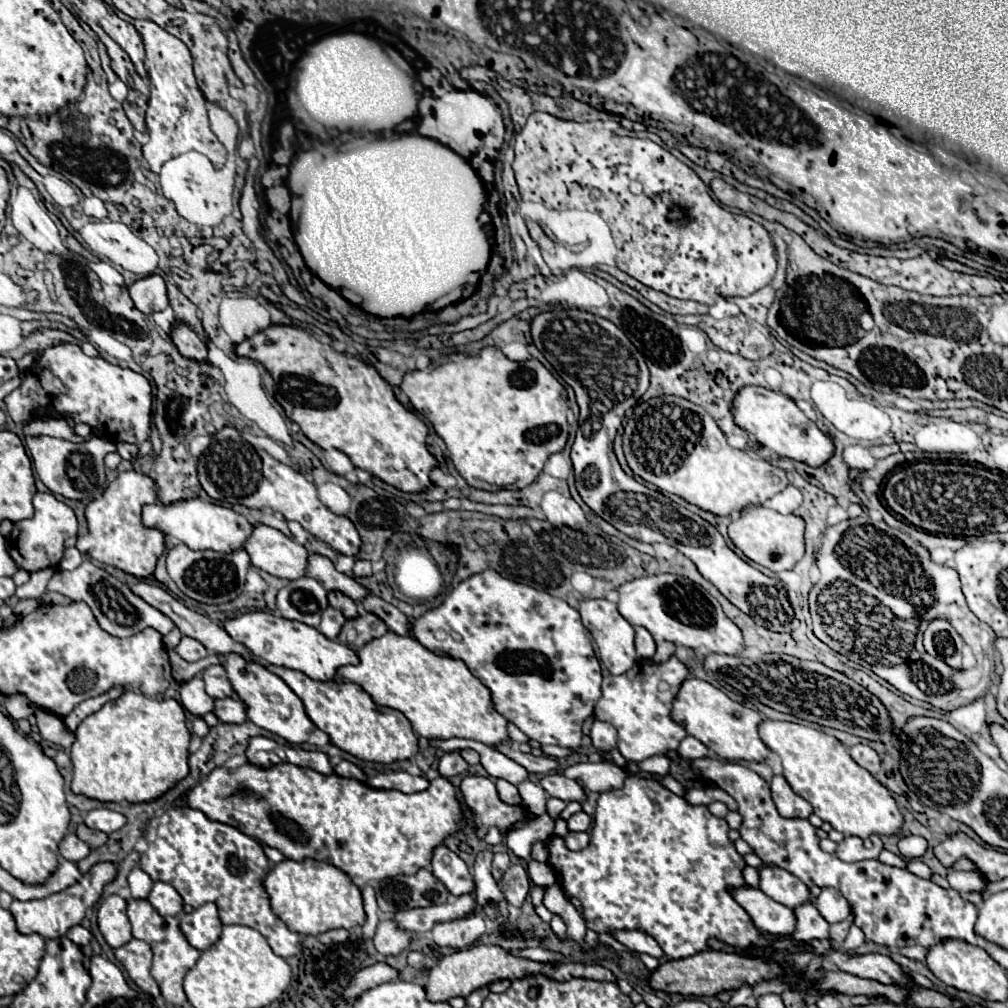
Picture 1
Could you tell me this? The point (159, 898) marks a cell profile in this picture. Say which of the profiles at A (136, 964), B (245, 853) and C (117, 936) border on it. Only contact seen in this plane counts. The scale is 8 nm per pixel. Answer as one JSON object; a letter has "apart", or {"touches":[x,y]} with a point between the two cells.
{"A":"apart","B":{"touches":[173,888]},"C":"apart"}

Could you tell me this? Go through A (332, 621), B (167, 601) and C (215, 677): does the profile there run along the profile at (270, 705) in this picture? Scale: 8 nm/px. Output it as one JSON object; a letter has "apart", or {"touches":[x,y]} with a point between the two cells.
{"A":"apart","B":{"touches":[239,656]},"C":{"touches":[227,677]}}

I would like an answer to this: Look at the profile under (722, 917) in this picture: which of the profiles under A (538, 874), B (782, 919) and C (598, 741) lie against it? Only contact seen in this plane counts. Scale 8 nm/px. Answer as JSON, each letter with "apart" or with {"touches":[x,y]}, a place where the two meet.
{"A":{"touches":[552,869]},"B":{"touches":[749,915]},"C":"apart"}

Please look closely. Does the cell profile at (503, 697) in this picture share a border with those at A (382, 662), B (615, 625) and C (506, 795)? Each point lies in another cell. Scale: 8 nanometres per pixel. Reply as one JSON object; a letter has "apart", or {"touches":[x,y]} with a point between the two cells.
{"A":{"touches":[469,672]},"B":{"touches":[590,637]},"C":"apart"}

